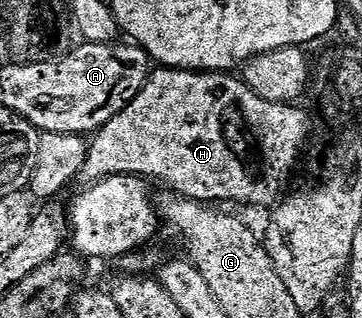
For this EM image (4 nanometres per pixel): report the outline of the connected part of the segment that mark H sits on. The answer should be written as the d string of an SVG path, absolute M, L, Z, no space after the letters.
M153 69L149 73L144 87L134 95L132 102L125 110L120 110L100 131L96 134L96 139L87 147L87 169L93 170L96 176L134 174L143 176L145 179L161 178L164 182L169 182L172 186L177 186L179 193L190 198L198 199L201 202L209 202L211 204L226 204L222 202L231 202L238 204L242 198L252 198L252 194L248 194L248 190L252 190L252 182L248 182L248 178L244 178L244 172L247 165L237 154L233 147L224 150L224 142L220 142L220 122L216 122L216 98L212 98L212 82L204 82L204 78L188 78L188 70L184 74L157 74Z

